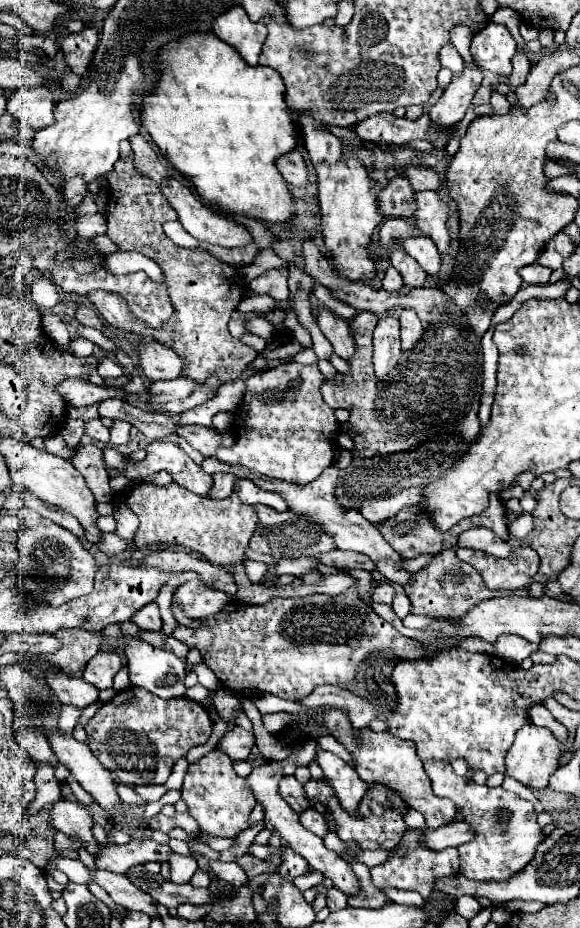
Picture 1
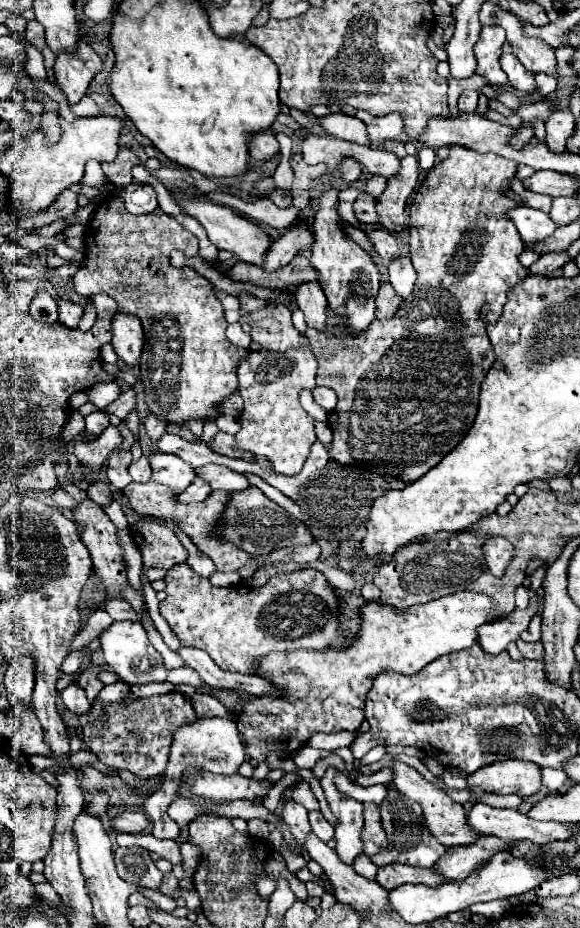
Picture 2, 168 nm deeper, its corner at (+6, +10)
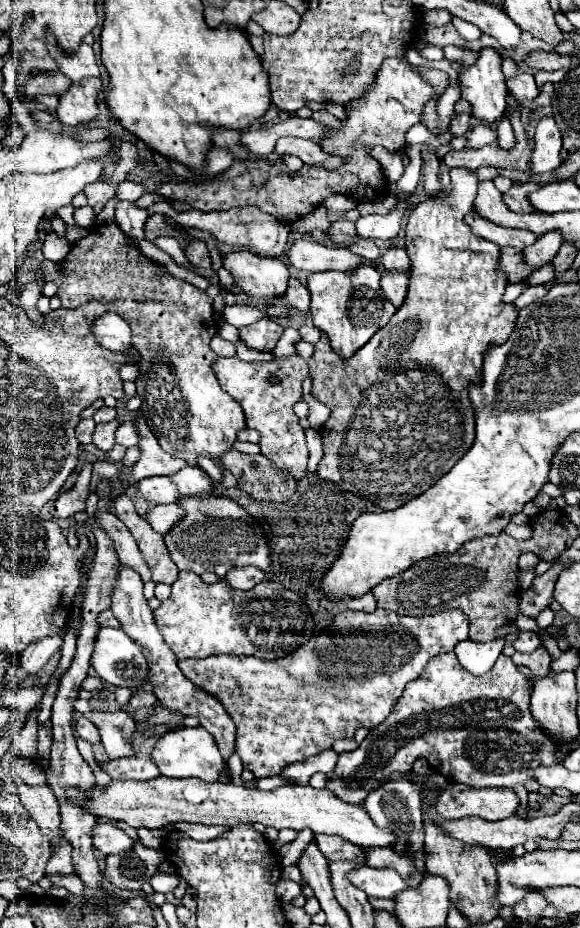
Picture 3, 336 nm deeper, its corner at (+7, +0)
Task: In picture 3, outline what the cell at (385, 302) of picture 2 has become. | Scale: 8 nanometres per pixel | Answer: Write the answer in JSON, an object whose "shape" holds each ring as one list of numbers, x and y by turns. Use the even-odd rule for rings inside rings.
{"shape":[[384,273,380,287,386,293,388,301,398,309,406,297,406,291,408,291,408,277,404,277,400,273]]}

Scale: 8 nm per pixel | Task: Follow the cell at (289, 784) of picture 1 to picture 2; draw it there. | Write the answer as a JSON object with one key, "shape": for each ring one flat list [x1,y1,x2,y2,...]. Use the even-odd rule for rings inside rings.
{"shape":[[287,799,287,801,283,803,281,817,283,817,283,821,289,825,289,829,291,829,293,837,295,837,295,841,297,841,299,849,301,849,301,855,303,855,303,857,305,857,305,861,309,863,309,861,311,861,311,857,309,857,309,853,307,853,307,851,305,851,305,847,303,847,303,843,305,843,305,835,307,835,307,833,311,833,309,819,307,819,307,809,305,809,305,807,301,807,299,803,295,803,295,801]]}

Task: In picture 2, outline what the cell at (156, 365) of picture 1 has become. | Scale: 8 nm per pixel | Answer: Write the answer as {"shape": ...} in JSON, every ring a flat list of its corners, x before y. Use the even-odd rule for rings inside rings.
{"shape":[[115,311,111,319,111,333,113,333,111,345,119,355,119,359,131,367,137,365,143,349,143,331,137,315]]}

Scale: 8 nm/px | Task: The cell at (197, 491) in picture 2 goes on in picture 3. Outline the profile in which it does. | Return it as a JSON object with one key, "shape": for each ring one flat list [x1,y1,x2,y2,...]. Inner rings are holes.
{"shape":[[168,503,168,505,156,505,150,507,146,517,158,533,166,535,174,525,178,525,184,519,184,507,180,503]]}

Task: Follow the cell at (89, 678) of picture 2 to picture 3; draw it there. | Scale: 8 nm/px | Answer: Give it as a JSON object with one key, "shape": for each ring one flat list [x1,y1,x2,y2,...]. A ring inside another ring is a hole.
{"shape":[[84,699,75,701,74,709,98,727,102,743,104,743,110,759,120,759,120,757,130,757,132,755,132,749,130,749,128,741,132,739,136,723,127,712,123,710,114,713,92,711,90,705,88,705,88,700]]}

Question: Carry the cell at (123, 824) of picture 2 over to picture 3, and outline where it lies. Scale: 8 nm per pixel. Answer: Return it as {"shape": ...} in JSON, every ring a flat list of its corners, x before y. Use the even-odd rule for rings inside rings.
{"shape":[[106,823,106,825,96,825,96,829,92,831,92,841,94,847,100,849,104,855,124,853,128,849,134,847,134,841,118,827]]}

